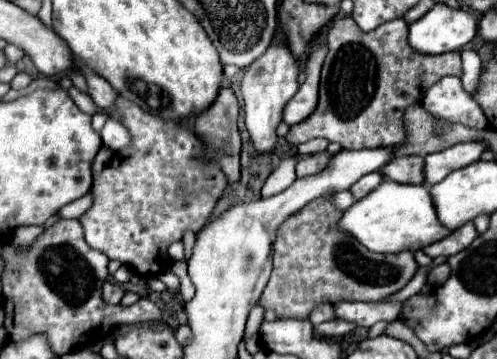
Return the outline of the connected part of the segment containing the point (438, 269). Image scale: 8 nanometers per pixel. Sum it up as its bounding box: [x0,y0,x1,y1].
[428,262,450,286]

